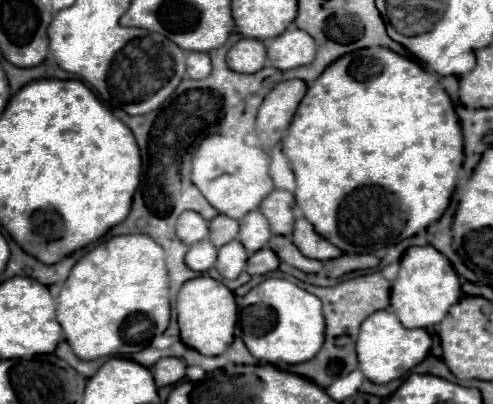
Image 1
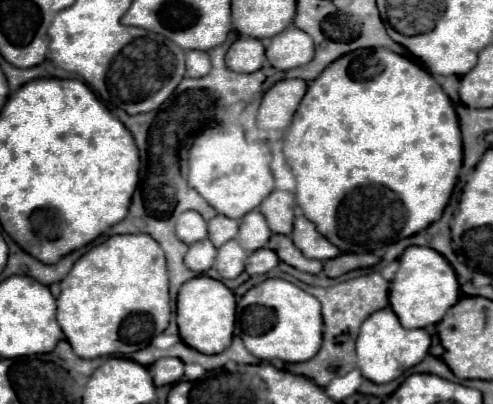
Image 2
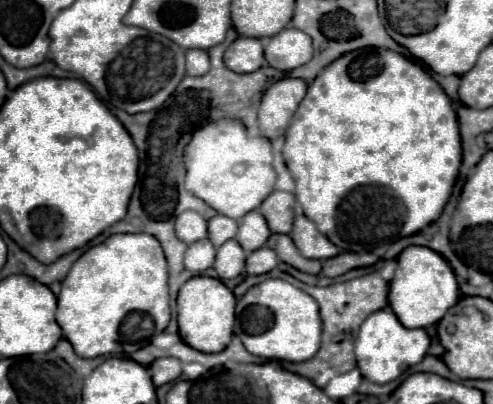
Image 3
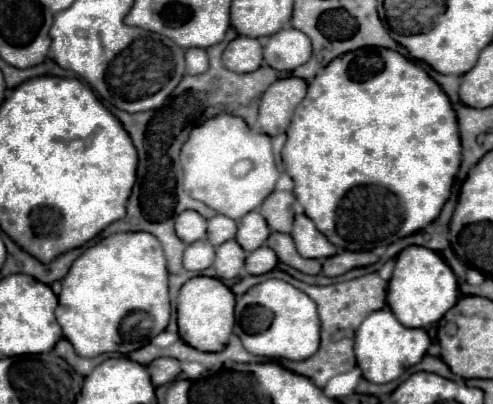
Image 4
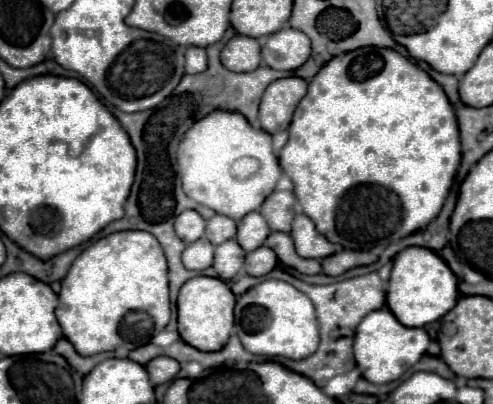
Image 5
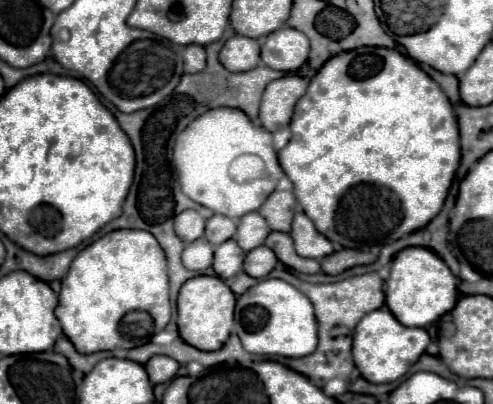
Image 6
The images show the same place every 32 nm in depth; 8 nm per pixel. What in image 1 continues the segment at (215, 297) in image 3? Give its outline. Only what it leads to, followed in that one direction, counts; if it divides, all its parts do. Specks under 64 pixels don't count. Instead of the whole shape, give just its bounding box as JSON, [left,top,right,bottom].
[176,276,238,356]

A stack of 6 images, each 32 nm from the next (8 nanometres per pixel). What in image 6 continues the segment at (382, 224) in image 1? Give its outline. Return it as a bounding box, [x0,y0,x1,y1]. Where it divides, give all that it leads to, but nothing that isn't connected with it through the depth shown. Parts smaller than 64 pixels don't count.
[278,47,460,250]

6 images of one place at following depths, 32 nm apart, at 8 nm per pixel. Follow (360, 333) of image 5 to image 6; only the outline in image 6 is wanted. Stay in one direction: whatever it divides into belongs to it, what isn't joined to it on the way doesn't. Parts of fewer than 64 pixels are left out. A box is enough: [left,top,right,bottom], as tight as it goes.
[352,308,430,384]

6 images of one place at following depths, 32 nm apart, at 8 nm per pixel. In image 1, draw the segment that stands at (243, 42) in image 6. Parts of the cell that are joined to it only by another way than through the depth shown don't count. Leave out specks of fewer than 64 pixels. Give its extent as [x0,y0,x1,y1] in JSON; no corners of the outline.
[226,38,266,72]

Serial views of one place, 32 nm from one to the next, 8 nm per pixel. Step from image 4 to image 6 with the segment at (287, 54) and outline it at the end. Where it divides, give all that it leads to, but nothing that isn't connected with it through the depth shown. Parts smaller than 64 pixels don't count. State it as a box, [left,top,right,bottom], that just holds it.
[260,26,310,72]

